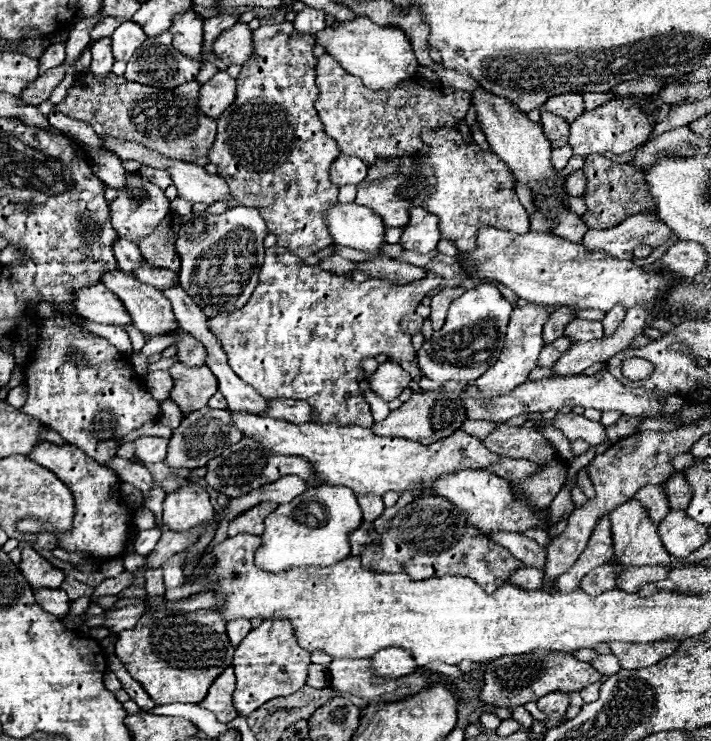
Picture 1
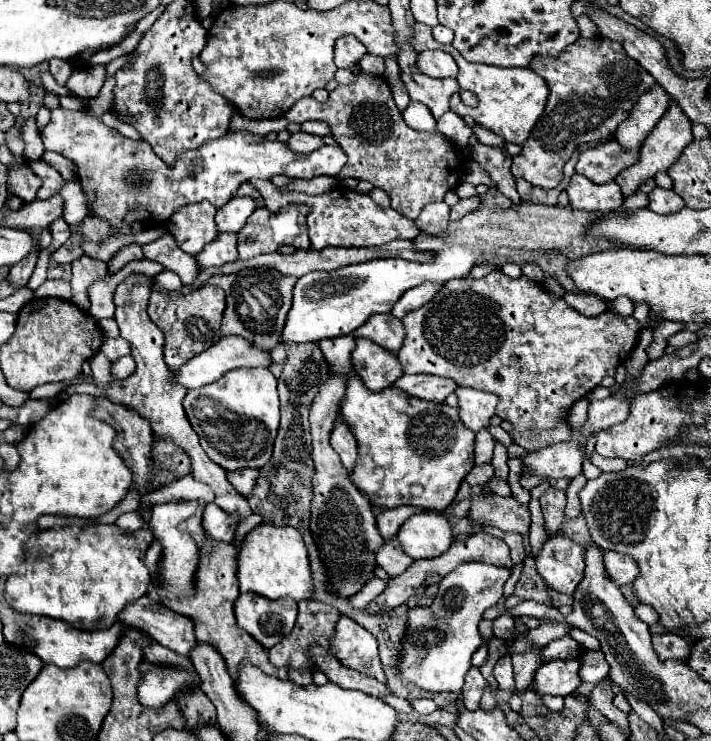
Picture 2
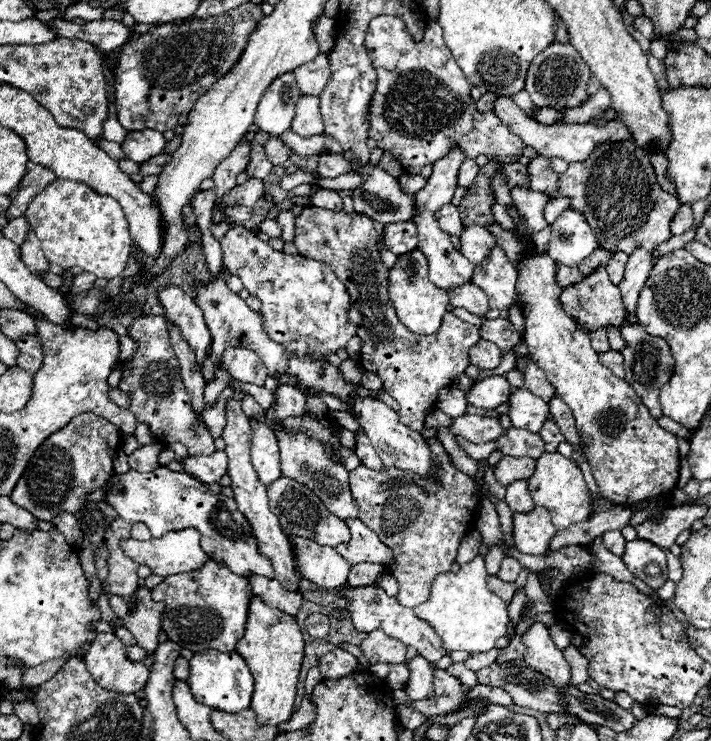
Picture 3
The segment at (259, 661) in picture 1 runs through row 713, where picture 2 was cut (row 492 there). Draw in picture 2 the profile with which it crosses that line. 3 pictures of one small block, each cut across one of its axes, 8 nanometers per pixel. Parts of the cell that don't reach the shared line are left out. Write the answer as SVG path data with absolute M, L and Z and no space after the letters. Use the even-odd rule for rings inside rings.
M236 470L236 472L228 472L228 482L242 494L242 496L250 496L250 492L256 486L260 470Z

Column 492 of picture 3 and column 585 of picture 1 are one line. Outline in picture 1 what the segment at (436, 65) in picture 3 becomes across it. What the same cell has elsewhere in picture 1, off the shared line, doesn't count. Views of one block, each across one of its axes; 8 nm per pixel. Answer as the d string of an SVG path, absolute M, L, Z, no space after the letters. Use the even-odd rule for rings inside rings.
M612 100L604 106L598 106L590 112L584 112L576 122L570 124L570 140L568 146L572 146L574 154L586 157L594 152L612 152L612 154L624 154L638 144L642 144L652 132L652 122L644 116L644 112L630 100Z

